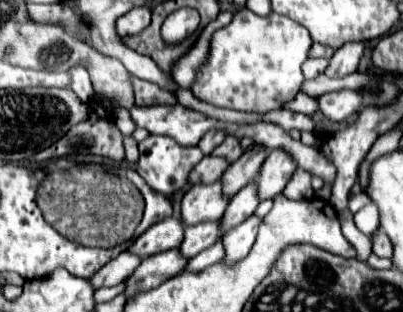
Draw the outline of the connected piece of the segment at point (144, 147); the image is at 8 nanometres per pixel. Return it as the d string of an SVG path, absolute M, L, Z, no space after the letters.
M153 134L149 138L145 138L143 142L139 142L139 152L141 152L141 158L137 162L137 174L143 176L149 186L153 186L157 192L161 192L165 196L187 188L187 176L189 176L191 168L205 156L205 154L201 154L199 146L185 148L185 146L179 146L169 136L153 136Z

